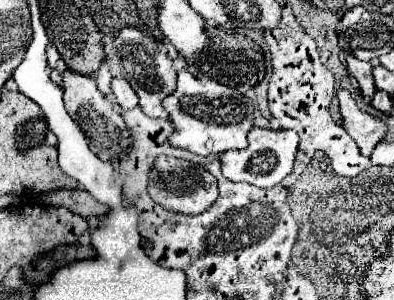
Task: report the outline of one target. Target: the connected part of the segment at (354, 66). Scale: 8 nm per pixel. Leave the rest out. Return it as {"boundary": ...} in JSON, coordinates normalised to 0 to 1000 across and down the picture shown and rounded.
{"boundary":[[[881,183],[876,203],[881,203],[886,243],[906,263],[921,323],[942,323],[952,310],[952,277],[947,277],[947,250],[942,250],[942,230],[947,230],[942,210],[937,203],[911,203],[896,183]]]}

